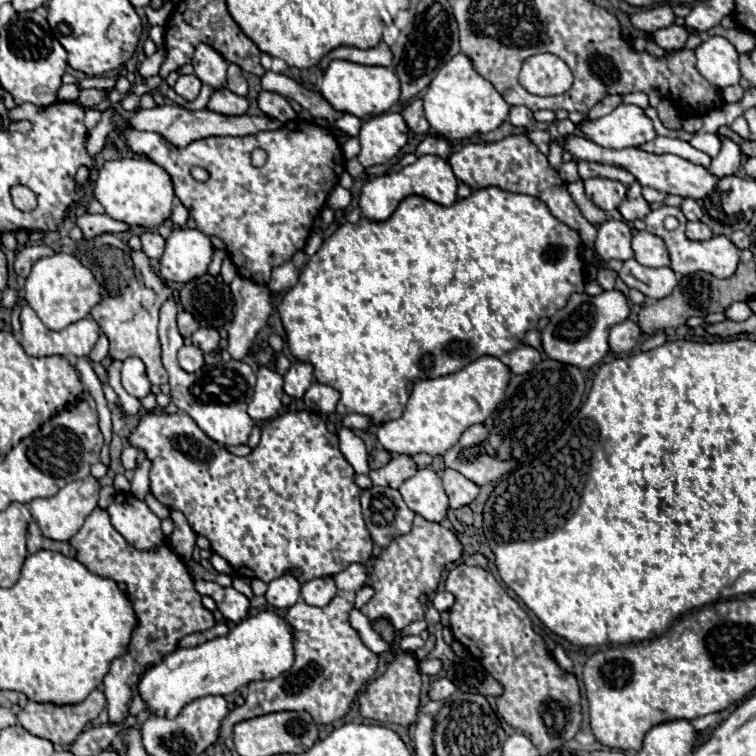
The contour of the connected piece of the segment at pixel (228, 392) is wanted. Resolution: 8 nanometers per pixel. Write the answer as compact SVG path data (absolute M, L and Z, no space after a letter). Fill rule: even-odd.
M166 299L162 309L160 309L160 325L158 325L158 335L162 343L162 363L170 375L170 397L176 403L178 409L186 411L196 425L216 443L220 445L242 445L248 443L250 431L254 427L254 421L246 413L248 403L252 401L254 395L254 385L256 385L256 375L252 367L244 361L226 361L220 365L208 365L202 367L198 373L188 373L178 365L176 353L182 347L182 335L176 325L176 301Z

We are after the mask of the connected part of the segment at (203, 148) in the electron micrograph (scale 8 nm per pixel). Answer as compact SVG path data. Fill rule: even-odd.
M294 119L278 131L248 137L208 137L184 149L174 147L160 133L136 131L134 127L124 131L124 139L132 153L146 155L170 173L176 197L190 211L196 227L222 239L240 275L260 285L270 281L270 271L276 265L282 265L294 251L304 247L326 195L336 187L344 169L344 155L336 135L304 119ZM256 147L268 153L264 167L250 163ZM192 167L206 169L208 181L196 181L190 175Z

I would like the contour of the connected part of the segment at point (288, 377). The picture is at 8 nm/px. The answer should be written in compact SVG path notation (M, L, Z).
M296 361L290 365L290 369L284 375L284 391L290 397L300 399L306 393L306 389L312 385L312 381L314 381L314 367L310 363Z

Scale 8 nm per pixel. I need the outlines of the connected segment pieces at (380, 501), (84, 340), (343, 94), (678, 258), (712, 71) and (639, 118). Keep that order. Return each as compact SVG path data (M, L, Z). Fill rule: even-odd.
M370 487L362 491L362 513L374 543L384 549L394 537L412 529L414 511L406 507L398 489Z
M24 305L20 313L22 323L22 347L32 357L64 355L64 357L86 357L98 335L100 327L94 319L80 319L62 331L50 331L44 327L36 311Z
M332 61L324 71L322 95L336 107L336 111L344 111L356 115L360 119L368 119L374 115L386 113L400 99L400 81L388 67L366 67L350 61Z
M660 207L656 211L650 211L646 215L646 231L654 233L654 235L660 235L670 251L670 269L672 271L678 271L682 275L688 275L688 273L696 273L696 271L704 271L704 273L712 273L714 277L720 277L720 279L726 279L726 277L732 277L734 271L736 271L736 265L740 261L740 249L726 237L726 235L718 235L718 237L712 237L708 241L690 241L686 239L684 235L684 227L686 227L687 219L684 216L682 210L679 207ZM668 215L674 215L680 223L678 229L674 231L666 231L662 221L664 217Z
M710 37L706 43L696 47L696 69L718 89L736 85L740 81L738 53L734 45L724 37Z
M618 105L610 115L600 117L598 121L584 119L580 129L594 143L612 149L636 147L658 137L652 121L636 105Z

